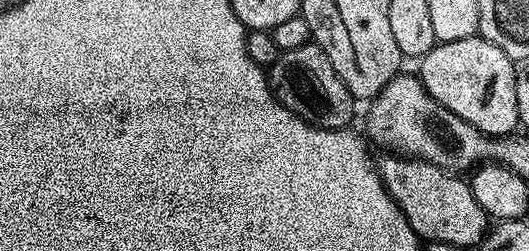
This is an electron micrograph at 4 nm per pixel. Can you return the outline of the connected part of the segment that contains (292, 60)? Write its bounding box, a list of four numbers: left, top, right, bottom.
[268,41,356,131]

